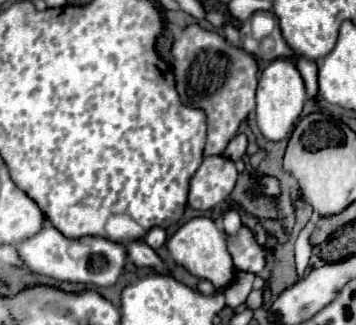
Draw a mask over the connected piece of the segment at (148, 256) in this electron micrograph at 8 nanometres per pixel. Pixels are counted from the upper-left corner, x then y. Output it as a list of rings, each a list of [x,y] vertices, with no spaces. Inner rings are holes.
[[[133,241],[127,245],[127,253],[131,257],[131,261],[137,267],[153,267],[157,273],[171,273],[165,265],[165,261],[155,253],[155,249],[151,249],[147,243],[143,241]]]

